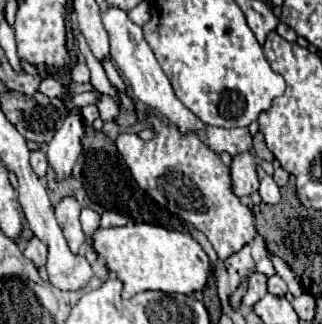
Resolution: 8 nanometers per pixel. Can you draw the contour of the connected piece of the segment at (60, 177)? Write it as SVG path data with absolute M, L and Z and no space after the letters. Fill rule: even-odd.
M70 113L64 125L56 131L54 139L48 143L48 163L54 171L56 181L66 181L72 175L78 155L82 153L82 139L84 125L78 113Z

